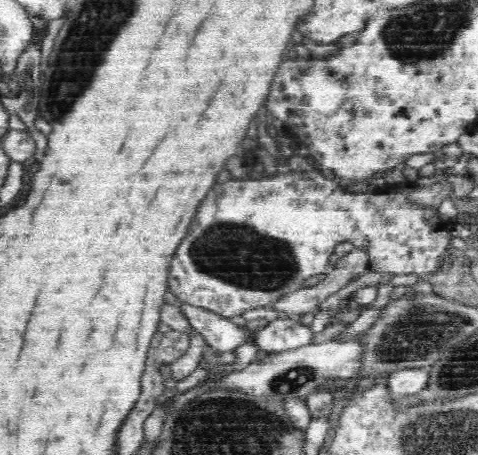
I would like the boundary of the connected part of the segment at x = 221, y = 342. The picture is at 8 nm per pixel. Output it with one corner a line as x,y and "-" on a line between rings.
183,303
181,307
193,330
204,337
214,354
234,350
244,342
242,329
232,323
229,317
195,304

